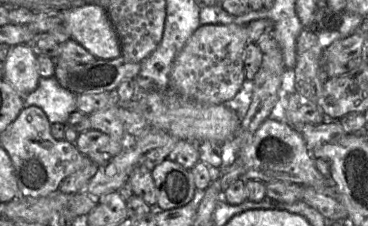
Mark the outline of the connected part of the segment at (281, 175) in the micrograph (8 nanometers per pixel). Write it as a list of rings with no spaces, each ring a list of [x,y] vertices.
[[[279,114],[261,124],[240,152],[240,157],[248,170],[244,179],[259,179],[264,183],[282,181],[312,187],[326,195],[337,195],[332,181],[316,169],[314,158],[300,133]]]

